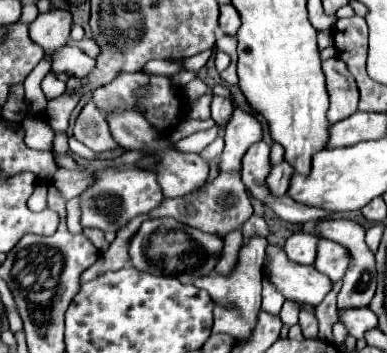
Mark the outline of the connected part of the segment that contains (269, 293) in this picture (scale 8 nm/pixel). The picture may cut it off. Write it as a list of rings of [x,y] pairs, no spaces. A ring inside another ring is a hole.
[[[263,282],[263,306],[261,306],[261,310],[269,312],[269,314],[279,314],[283,302],[285,302],[285,298],[273,288],[273,284]]]

